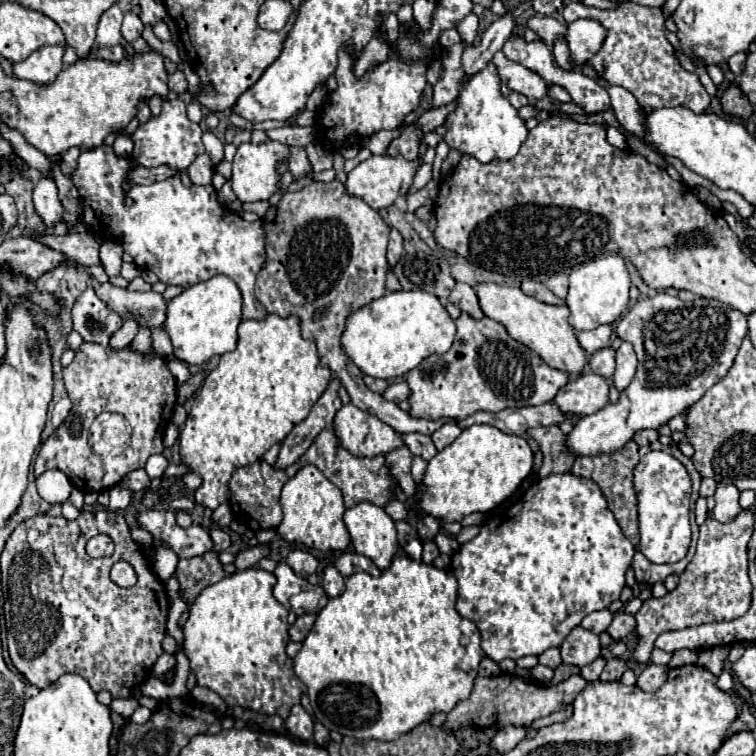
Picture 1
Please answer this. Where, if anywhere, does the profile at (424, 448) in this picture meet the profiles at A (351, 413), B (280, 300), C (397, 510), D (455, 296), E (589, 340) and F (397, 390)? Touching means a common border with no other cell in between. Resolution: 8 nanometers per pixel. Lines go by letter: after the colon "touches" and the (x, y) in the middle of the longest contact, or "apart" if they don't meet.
A: touches (401, 439)
B: touches (416, 431)
C: apart
D: apart
E: apart
F: apart

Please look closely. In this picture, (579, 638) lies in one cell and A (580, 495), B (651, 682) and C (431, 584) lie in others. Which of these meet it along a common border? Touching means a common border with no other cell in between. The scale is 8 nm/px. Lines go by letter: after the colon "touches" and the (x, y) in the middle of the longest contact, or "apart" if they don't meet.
A: touches (568, 633)
B: apart
C: apart

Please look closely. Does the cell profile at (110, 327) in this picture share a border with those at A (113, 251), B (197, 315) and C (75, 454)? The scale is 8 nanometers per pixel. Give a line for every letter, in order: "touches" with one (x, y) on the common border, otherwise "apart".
A: apart
B: apart
C: touches (96, 343)

